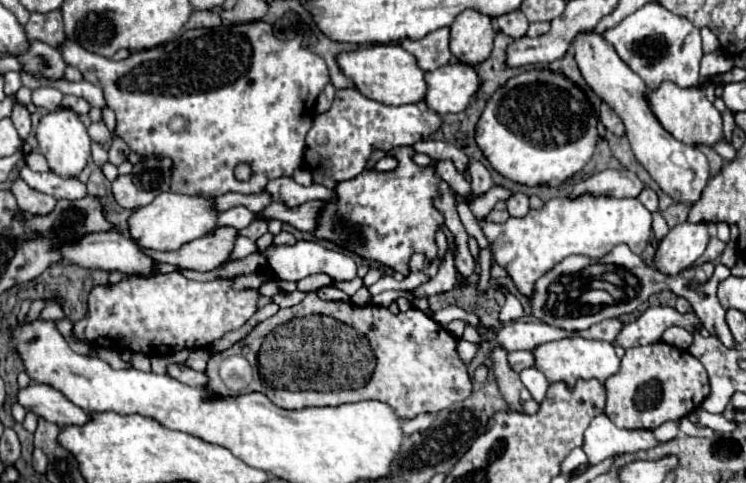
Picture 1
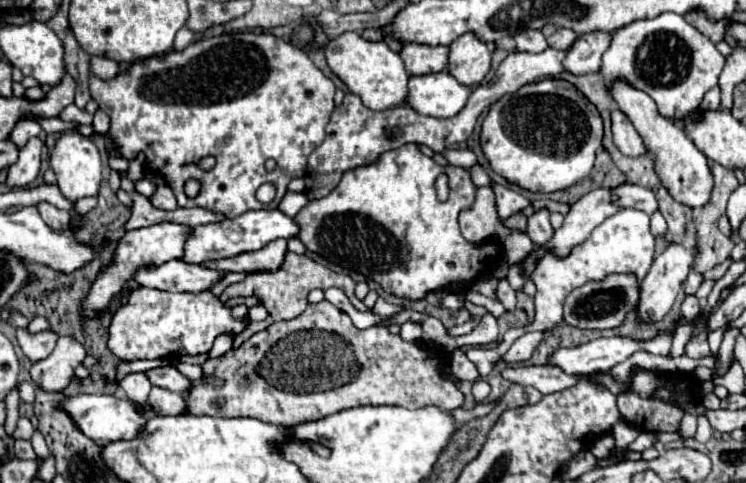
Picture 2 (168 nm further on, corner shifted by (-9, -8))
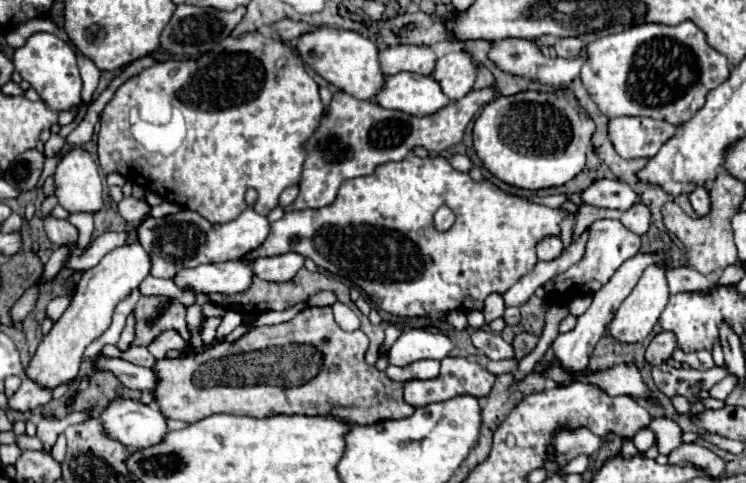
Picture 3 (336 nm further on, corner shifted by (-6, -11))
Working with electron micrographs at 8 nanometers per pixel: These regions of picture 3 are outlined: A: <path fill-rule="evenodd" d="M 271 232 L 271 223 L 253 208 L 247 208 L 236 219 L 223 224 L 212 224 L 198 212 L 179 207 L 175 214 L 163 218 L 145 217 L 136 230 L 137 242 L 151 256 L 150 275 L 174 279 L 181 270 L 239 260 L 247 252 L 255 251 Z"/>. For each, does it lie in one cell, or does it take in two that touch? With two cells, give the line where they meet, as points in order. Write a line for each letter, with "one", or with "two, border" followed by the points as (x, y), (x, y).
A: one

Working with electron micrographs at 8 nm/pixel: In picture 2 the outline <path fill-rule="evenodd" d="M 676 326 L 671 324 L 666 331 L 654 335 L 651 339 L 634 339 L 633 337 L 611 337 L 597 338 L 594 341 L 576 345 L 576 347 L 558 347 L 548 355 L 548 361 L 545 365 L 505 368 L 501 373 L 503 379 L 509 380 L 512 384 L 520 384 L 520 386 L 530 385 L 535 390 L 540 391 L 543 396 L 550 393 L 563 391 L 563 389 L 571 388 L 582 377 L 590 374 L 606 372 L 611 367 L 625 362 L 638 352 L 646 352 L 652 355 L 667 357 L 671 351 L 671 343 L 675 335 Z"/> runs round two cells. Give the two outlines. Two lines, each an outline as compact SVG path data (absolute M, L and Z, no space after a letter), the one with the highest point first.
M671 324L666 331L654 335L651 339L634 339L633 337L611 337L611 338L597 338L594 341L576 345L576 347L558 347L548 355L547 365L558 366L563 372L567 374L574 374L585 377L590 374L606 372L611 367L625 362L625 360L632 357L638 352L646 352L652 355L667 357L671 351L671 343L675 335L676 326Z
M539 365L530 367L505 368L501 373L503 379L520 386L530 385L543 396L571 388L582 376L567 374L558 366Z

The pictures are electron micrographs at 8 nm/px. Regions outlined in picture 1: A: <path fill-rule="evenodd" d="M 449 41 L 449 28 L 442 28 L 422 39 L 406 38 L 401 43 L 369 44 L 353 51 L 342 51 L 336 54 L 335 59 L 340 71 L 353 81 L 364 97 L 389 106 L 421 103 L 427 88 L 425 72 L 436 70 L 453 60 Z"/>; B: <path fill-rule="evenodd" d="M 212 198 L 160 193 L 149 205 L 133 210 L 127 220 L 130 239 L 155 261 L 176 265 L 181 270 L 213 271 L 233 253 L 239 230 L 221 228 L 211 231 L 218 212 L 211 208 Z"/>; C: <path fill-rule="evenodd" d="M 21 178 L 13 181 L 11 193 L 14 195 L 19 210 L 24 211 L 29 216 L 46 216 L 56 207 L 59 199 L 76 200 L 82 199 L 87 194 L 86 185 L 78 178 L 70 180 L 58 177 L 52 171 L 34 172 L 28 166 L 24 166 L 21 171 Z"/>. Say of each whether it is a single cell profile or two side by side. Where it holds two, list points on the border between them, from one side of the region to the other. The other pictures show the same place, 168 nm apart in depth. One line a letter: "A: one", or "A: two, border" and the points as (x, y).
A: two, border (400, 43), (414, 57), (416, 64), (424, 72)
B: two, border (210, 231), (186, 242), (173, 251), (142, 249)
C: two, border (20, 178), (32, 188), (57, 199)

